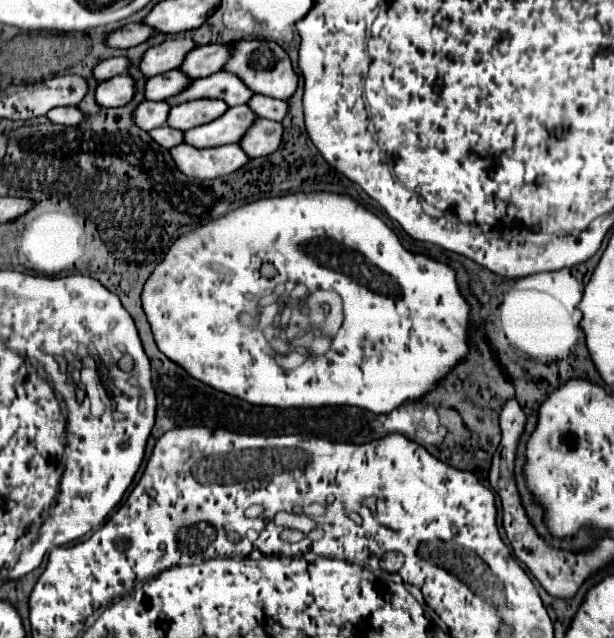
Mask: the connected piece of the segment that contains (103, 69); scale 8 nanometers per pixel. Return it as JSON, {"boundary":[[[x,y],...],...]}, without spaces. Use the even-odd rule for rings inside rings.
{"boundary":[[[125,56],[107,58],[107,60],[103,60],[103,62],[99,62],[99,64],[95,66],[93,74],[95,74],[97,80],[109,80],[109,78],[113,78],[113,76],[117,76],[117,74],[127,72],[129,66],[131,66],[131,60],[125,58]]]}

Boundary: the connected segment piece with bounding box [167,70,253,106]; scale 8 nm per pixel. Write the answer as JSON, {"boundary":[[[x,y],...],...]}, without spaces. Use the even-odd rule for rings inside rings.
{"boundary":[[[217,72],[213,76],[207,78],[197,78],[185,92],[181,92],[181,96],[169,98],[169,104],[179,104],[185,100],[193,100],[193,98],[217,98],[217,100],[225,100],[229,106],[239,106],[239,104],[247,104],[253,96],[253,92],[245,86],[245,82],[235,76],[233,72]]]}

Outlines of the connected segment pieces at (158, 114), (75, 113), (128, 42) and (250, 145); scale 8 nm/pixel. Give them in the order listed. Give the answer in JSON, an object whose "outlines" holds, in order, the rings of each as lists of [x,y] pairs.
{"outlines":[[[[141,102],[137,106],[137,112],[135,112],[135,124],[143,130],[153,130],[153,128],[159,128],[167,122],[167,116],[169,116],[169,110],[171,106],[167,102]]],[[[65,106],[65,108],[53,108],[53,112],[47,112],[47,118],[55,124],[77,126],[85,120],[85,112],[81,112],[77,106]]],[[[127,24],[119,30],[115,30],[109,38],[107,38],[107,44],[113,46],[113,48],[131,48],[131,46],[137,46],[145,40],[151,38],[155,30],[147,24]]],[[[259,118],[253,128],[245,134],[245,140],[241,140],[241,148],[245,148],[247,156],[259,158],[269,156],[281,146],[283,136],[283,124]]]]}

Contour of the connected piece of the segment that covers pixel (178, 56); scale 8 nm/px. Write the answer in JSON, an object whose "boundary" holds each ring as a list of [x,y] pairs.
{"boundary":[[[175,38],[165,40],[163,44],[149,48],[143,56],[141,70],[145,76],[157,76],[175,68],[181,68],[185,56],[195,48],[197,44],[191,38]]]}

